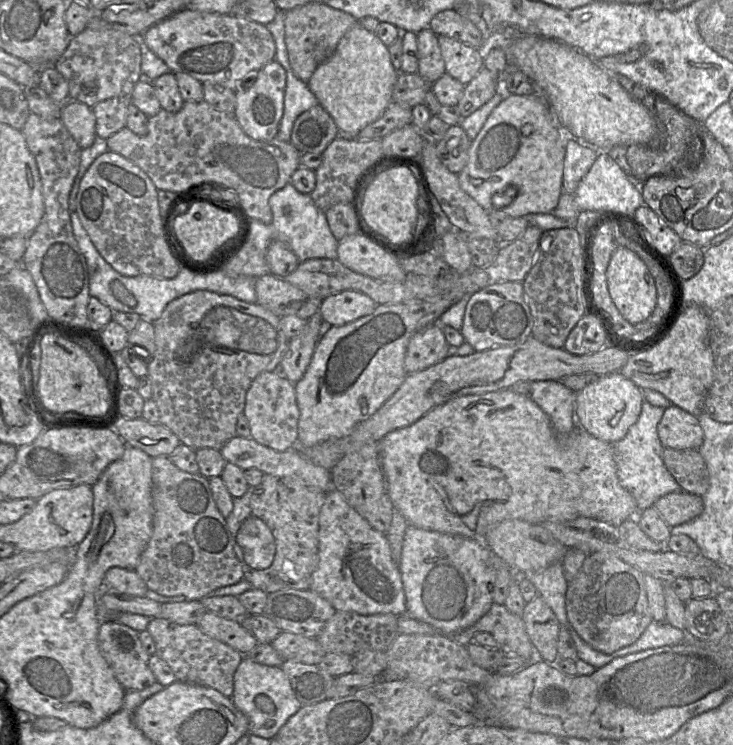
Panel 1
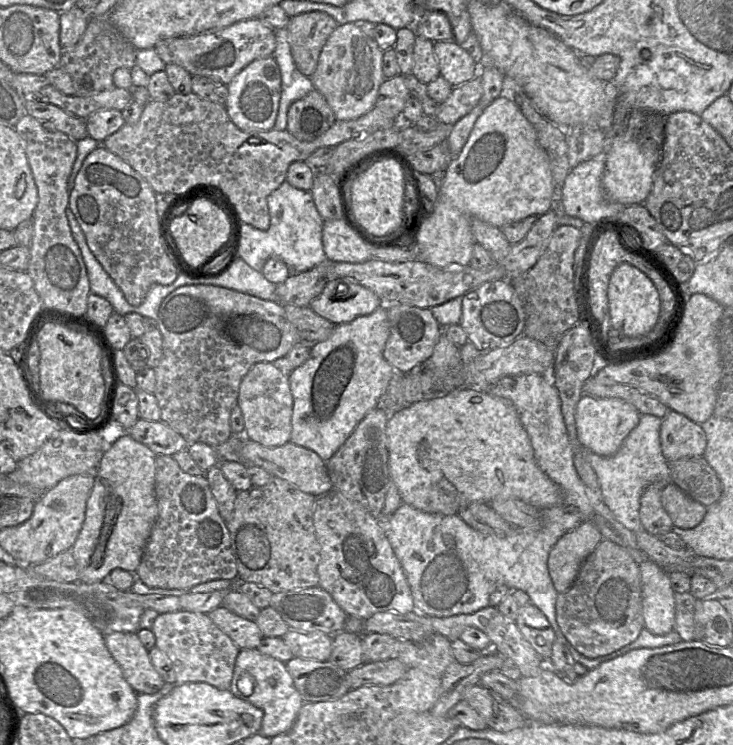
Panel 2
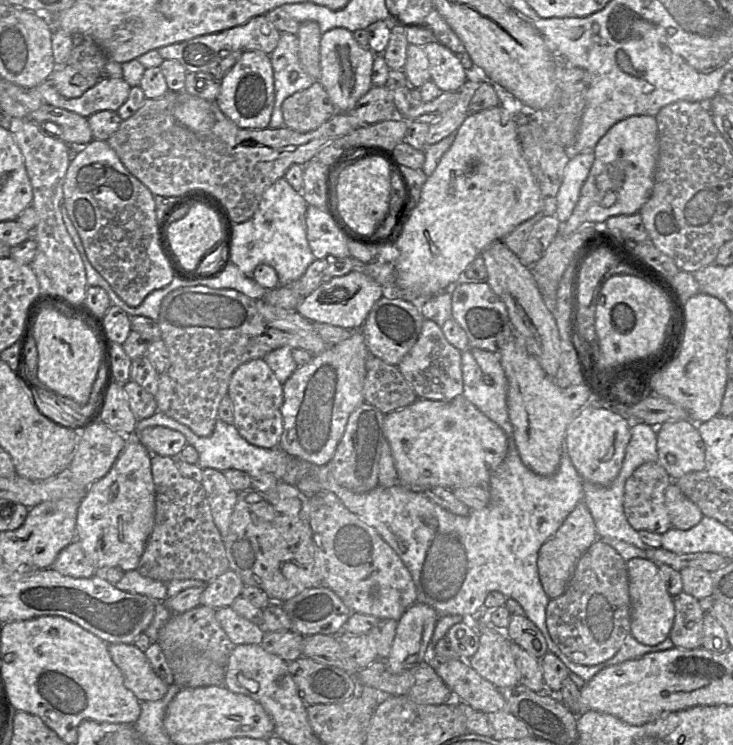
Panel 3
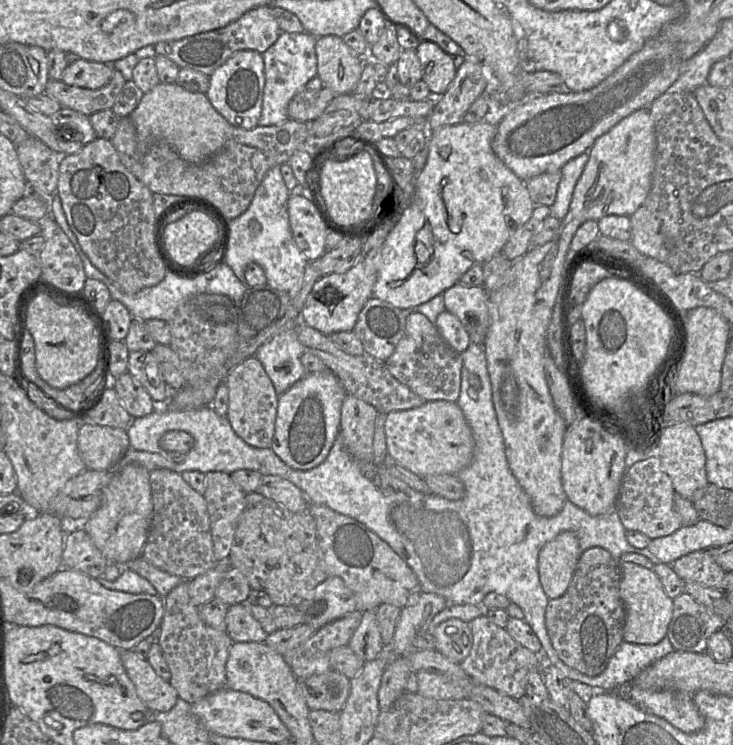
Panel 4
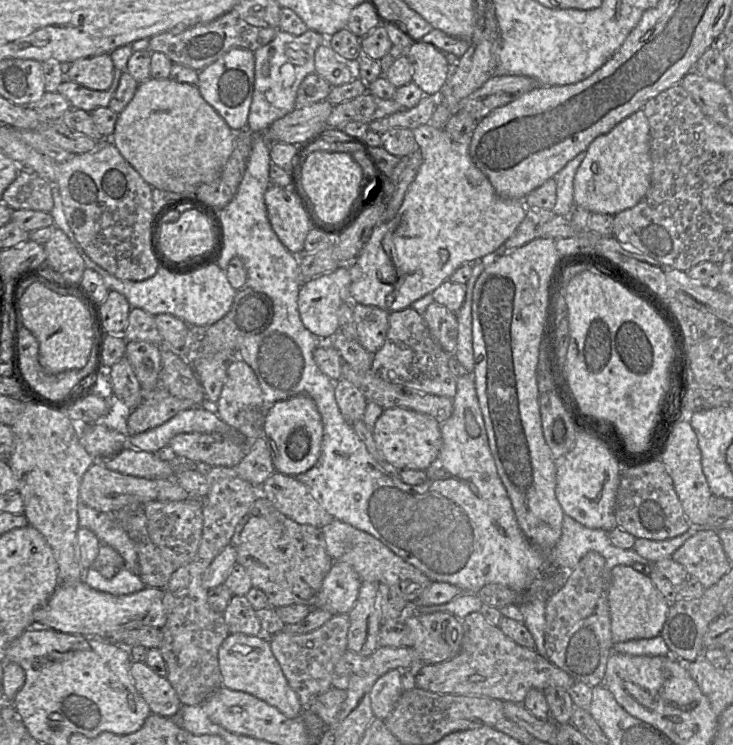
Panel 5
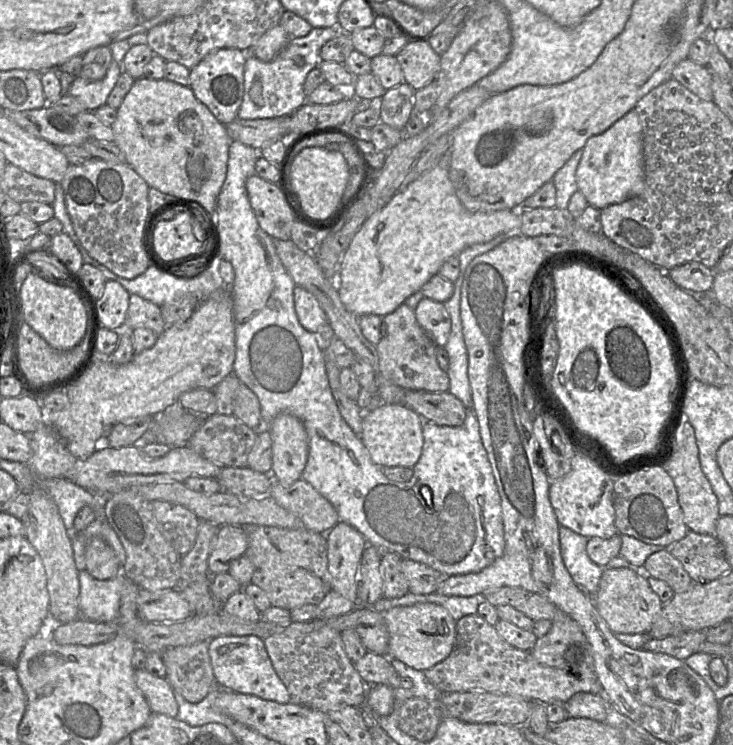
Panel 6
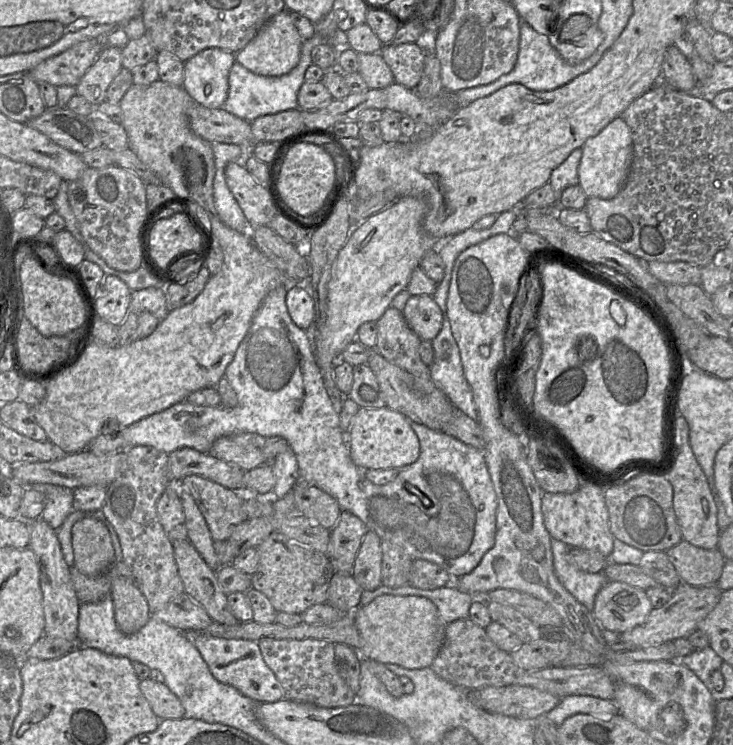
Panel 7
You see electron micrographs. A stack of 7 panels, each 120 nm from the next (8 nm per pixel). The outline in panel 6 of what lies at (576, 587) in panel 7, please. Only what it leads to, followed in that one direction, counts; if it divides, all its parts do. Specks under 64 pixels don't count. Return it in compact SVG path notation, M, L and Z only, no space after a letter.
M564 526L559 527L560 553L563 563L575 584L589 595L594 596L602 574L613 568L627 568L632 565L620 555L612 558L606 565L595 564L587 555L589 538Z

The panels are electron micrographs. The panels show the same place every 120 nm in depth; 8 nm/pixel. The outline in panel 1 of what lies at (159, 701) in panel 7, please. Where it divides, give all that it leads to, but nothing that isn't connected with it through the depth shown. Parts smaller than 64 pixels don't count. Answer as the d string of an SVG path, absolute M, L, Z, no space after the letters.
M106 619L100 624L98 643L103 657L110 665L118 682L126 691L143 690L157 681L149 667L150 655L142 646L138 631L113 619Z

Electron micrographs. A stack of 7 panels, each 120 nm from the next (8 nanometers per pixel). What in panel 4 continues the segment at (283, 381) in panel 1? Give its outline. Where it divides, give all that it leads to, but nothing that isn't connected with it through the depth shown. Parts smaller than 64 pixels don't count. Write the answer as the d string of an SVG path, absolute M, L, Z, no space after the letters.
M249 357L235 366L225 378L228 388L229 420L234 432L248 445L256 448L270 448L275 432L279 395L261 362Z

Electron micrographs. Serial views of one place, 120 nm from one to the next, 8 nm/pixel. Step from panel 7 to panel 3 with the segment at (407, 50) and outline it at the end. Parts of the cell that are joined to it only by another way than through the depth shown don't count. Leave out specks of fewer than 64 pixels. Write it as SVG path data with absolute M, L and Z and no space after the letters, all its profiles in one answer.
M438 41L423 47L429 61L430 80L443 92L458 91L467 81L467 70L449 48Z

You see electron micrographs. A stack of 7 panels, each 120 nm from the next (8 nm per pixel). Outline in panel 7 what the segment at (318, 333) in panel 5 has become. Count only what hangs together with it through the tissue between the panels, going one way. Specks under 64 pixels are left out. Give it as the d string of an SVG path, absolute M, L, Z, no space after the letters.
M289 284L286 294L286 306L296 326L307 330L315 322L313 298L303 284Z

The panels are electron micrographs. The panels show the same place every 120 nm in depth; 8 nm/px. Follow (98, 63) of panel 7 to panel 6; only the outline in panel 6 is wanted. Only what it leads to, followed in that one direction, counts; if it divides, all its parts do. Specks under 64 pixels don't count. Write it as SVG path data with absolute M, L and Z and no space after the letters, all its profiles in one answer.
M112 60L105 76L101 80L86 80L75 76L68 89L68 94L82 102L85 110L95 111L106 104L107 98L121 72L121 64Z

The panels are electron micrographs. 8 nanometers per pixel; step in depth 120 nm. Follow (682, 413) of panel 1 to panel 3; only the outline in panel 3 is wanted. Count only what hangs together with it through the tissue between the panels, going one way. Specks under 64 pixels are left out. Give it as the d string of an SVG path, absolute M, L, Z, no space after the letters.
M691 419L667 421L657 427L657 452L657 462L665 468L673 481L689 472L701 471L705 469L705 445L697 429L696 423Z

